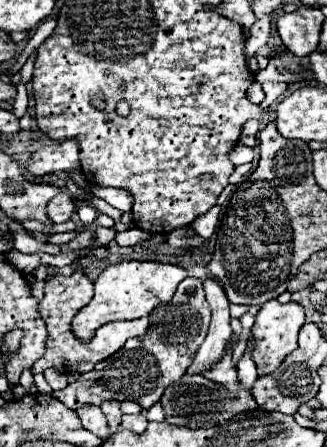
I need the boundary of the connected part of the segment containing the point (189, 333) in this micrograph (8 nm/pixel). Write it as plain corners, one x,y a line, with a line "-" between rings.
185,278
185,298
189,300
187,304
169,302
157,306
151,312
151,326
145,336
129,338
119,352
99,362
91,372
81,374
77,382
59,392
53,392
53,396
73,410
85,404
99,406
105,400
135,400
145,410
151,408
155,402
159,402
165,388
187,372
197,354
197,348
207,336
211,308
207,304
201,280

